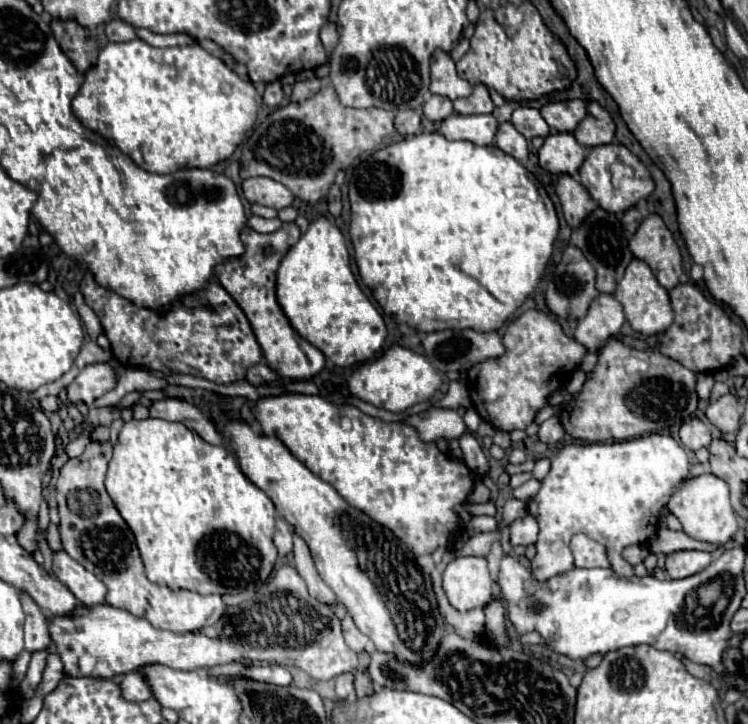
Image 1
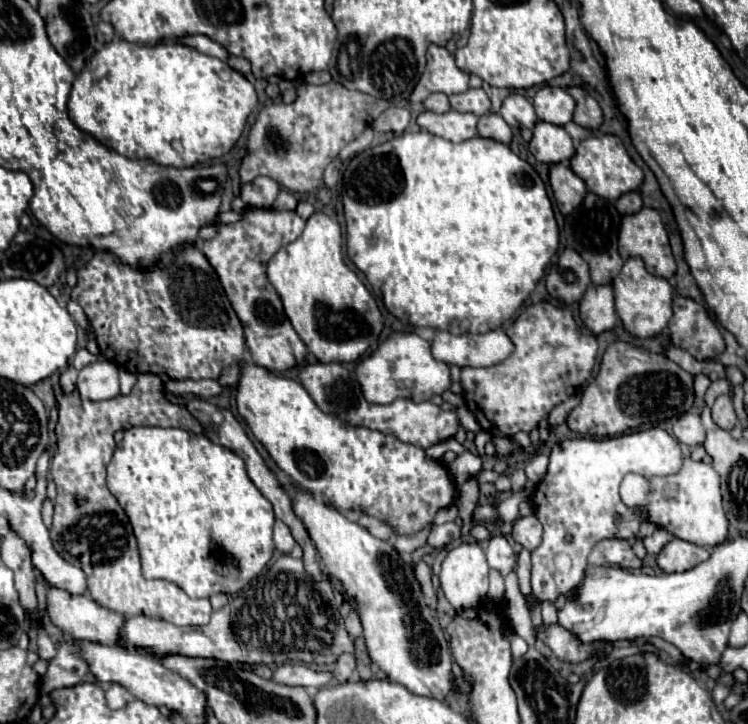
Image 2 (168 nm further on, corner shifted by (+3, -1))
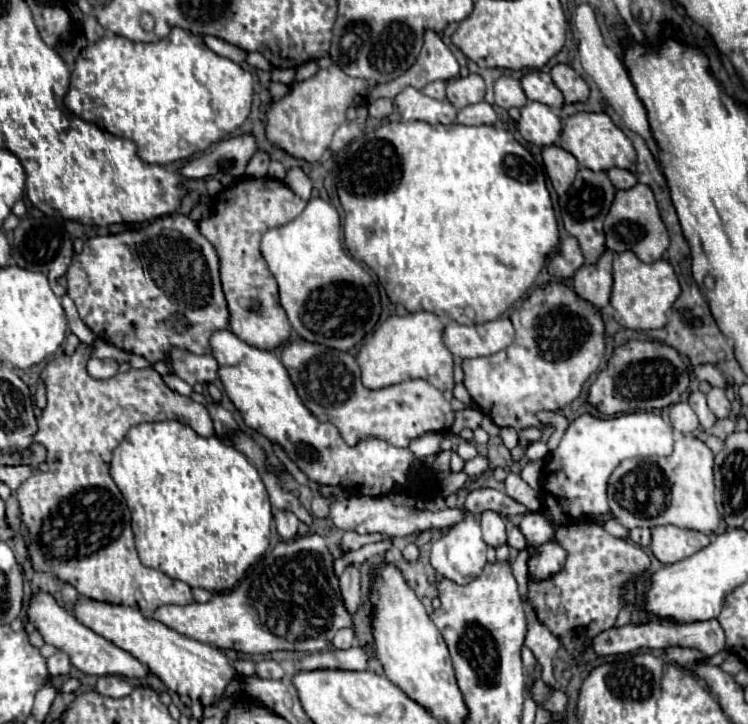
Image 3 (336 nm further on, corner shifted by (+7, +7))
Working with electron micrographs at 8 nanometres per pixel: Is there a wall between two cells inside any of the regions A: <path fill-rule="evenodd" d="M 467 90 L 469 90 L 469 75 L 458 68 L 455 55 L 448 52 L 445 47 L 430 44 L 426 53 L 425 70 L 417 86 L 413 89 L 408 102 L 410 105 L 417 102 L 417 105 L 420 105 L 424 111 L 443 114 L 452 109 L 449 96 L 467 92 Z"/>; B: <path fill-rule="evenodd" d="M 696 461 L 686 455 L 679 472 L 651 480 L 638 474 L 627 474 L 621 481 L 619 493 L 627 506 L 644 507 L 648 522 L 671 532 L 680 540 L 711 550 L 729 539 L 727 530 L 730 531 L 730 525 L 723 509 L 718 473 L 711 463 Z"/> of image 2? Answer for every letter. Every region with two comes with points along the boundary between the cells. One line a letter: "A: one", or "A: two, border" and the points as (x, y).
A: two, border (448, 97), (441, 91), (436, 91), (431, 93), (420, 105)
B: one

